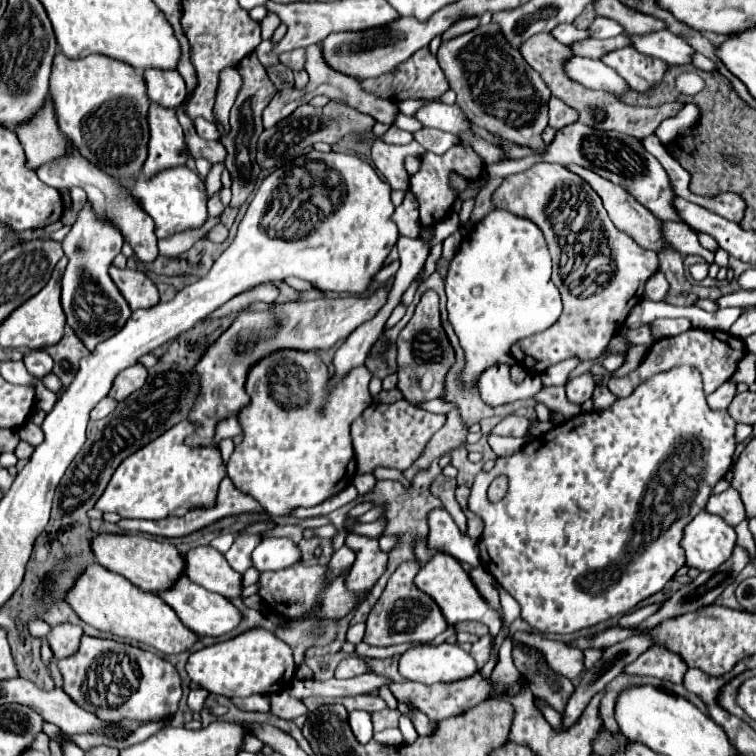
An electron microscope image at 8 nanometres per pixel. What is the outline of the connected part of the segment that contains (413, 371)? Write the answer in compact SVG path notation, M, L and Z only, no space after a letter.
M427 290L421 296L421 302L415 308L413 318L409 324L401 330L397 338L397 366L399 366L399 384L397 388L403 392L407 402L417 404L423 400L433 400L443 394L443 380L449 370L449 366L455 362L453 348L443 332L441 318L439 318L439 296L435 290Z

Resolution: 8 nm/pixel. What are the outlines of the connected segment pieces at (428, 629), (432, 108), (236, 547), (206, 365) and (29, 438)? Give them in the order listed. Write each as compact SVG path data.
M403 562L393 576L387 582L385 592L381 594L379 602L375 608L369 612L367 618L367 630L363 642L369 646L395 646L403 642L423 642L423 640L433 640L435 636L443 634L447 630L447 622L437 610L437 604L413 586L413 578L419 570L417 562Z
M429 102L427 106L421 106L413 118L417 118L423 126L439 128L439 130L445 130L451 134L459 134L461 130L469 128L467 118L461 114L459 106L455 106L455 104L447 106L441 102Z
M237 534L237 540L229 548L229 552L225 554L231 568L237 570L237 572L245 572L247 568L251 568L253 566L251 552L255 550L255 546L259 542L261 542L259 534Z
M377 290L369 298L349 296L349 298L321 298L321 300L299 300L299 302L273 302L269 310L259 312L239 312L231 326L201 354L195 364L195 374L199 378L197 398L187 414L187 420L195 424L195 432L185 440L189 446L209 446L215 436L215 428L221 420L237 416L247 404L249 396L245 392L245 382L249 370L263 358L279 350L299 350L299 352L319 352L329 350L339 340L345 340L357 326L371 320L377 310L387 302L387 292Z
M25 422L25 426L19 428L19 436L21 440L29 442L31 446L37 446L37 442L41 442L41 428L33 422Z

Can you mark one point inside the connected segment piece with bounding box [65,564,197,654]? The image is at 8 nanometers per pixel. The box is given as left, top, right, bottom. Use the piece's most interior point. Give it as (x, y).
(102, 599)

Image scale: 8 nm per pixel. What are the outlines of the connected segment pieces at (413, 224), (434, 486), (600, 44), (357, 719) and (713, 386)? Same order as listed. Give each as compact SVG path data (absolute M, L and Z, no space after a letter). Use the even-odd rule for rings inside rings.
M407 192L403 204L395 210L393 220L399 228L399 232L407 238L419 238L419 210L417 210L417 200L413 198L413 194Z
M439 474L439 476L431 482L431 486L429 486L431 494L437 496L437 498L443 502L445 510L453 516L455 524L465 532L465 514L463 514L463 510L459 508L459 504L455 502L455 488L457 488L455 478L447 478L447 476L443 476L443 474Z
M619 34L615 38L607 38L607 40L581 40L581 42L573 42L571 44L571 52L577 56L587 56L587 58L601 58L607 52L613 52L617 48L625 48L629 46L629 38L627 34Z
M363 710L351 712L349 724L351 724L351 730L359 744L367 744L373 738L373 724L371 724L371 716L367 712L363 712Z
M689 328L687 332L675 336L675 338L663 338L663 340L657 340L647 356L643 358L643 362L639 364L637 370L629 372L627 376L611 376L609 382L607 382L607 388L617 396L617 398L625 398L625 394L631 394L633 388L637 384L641 384L645 378L653 376L653 374L659 374L659 372L665 372L665 370L671 370L675 366L681 366L681 364L687 364L687 366L695 366L701 376L703 376L703 386L705 386L705 394L711 394L713 390L717 390L723 382L727 382L733 372L737 370L737 364L743 360L743 356L747 354L747 348L745 344L739 340L739 338L733 338L729 336L727 332L723 330L699 330L699 328Z

